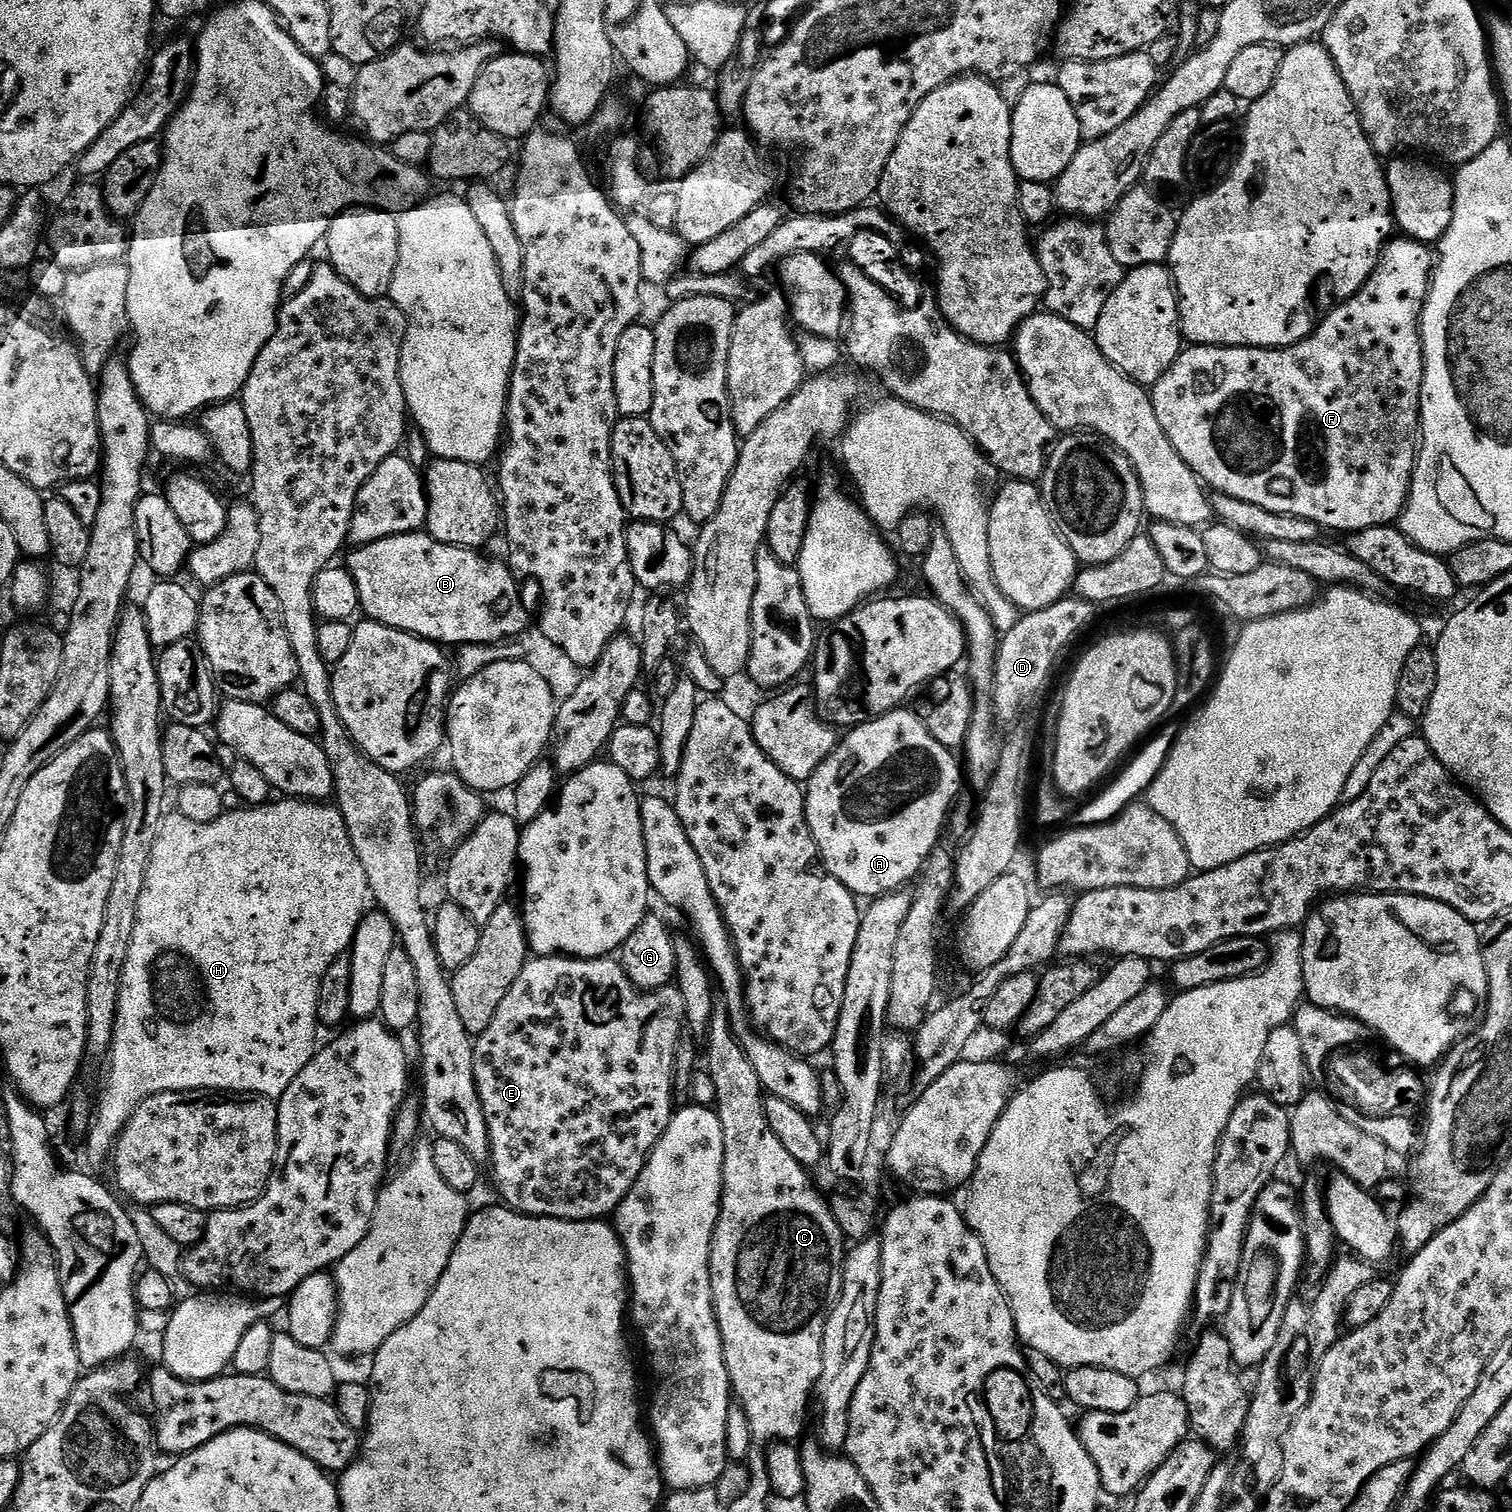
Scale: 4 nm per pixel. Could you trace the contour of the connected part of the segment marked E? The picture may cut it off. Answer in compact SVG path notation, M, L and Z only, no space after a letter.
M536 956L529 959L524 965L522 974L518 974L518 978L514 978L514 986L510 986L510 990L506 990L506 998L502 998L502 1006L498 1006L498 1012L494 1014L494 1020L490 1022L490 1026L486 1026L486 1030L481 1036L475 1037L472 1046L472 1061L474 1062L474 1082L476 1089L480 1095L482 1102L482 1110L486 1118L486 1130L488 1131L488 1150L490 1153L490 1169L496 1175L496 1180L501 1184L500 1196L505 1205L511 1208L513 1212L522 1212L525 1216L549 1216L550 1218L558 1218L559 1220L599 1220L608 1218L615 1213L617 1206L626 1198L626 1194L634 1186L634 1182L638 1178L638 1174L644 1169L644 1164L648 1160L649 1154L654 1150L654 1146L662 1138L662 1134L670 1126L674 1115L674 1107L672 1108L672 1096L674 1097L674 1088L670 1083L669 1077L675 1073L678 1065L676 1063L676 1044L680 1041L682 1035L682 1005L680 1002L680 991L675 986L666 988L657 988L654 992L642 992L634 987L630 982L630 978L626 974L626 970L621 966L619 959L600 956L597 960L582 960L571 956Z

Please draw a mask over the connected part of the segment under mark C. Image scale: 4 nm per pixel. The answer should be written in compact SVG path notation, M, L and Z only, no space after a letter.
M713 1011L706 1039L708 1039L706 1071L710 1074L710 1078L714 1078L714 1090L716 1091L714 1111L722 1122L722 1138L724 1139L724 1189L710 1250L710 1278L712 1279L712 1305L718 1318L718 1330L722 1334L728 1381L732 1383L733 1397L746 1410L746 1418L750 1418L752 1438L757 1445L771 1446L777 1442L796 1442L804 1432L804 1415L808 1412L808 1399L810 1401L813 1399L816 1384L820 1381L822 1374L822 1338L826 1330L826 1322L832 1313L832 1307L838 1302L842 1290L846 1237L835 1220L829 1201L827 1199L824 1201L820 1197L819 1190L812 1185L812 1180L808 1177L811 1176L809 1169L803 1168L787 1152L786 1146L782 1146L778 1134L774 1134L774 1130L770 1130L770 1122L764 1109L766 1099L764 1087L758 1074L754 1071L754 1066L750 1066L750 1062L746 1058L744 1047L740 1044L736 1031L732 1028L727 1011Z

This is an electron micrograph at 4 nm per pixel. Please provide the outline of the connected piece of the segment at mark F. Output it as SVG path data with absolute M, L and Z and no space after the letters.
M1411 238L1396 239L1389 239L1388 243L1385 244L1383 252L1380 253L1380 261L1376 264L1376 269L1370 274L1370 278L1362 286L1362 290L1354 293L1349 300L1337 303L1335 305L1337 308L1321 324L1319 321L1305 340L1299 340L1296 344L1289 346L1289 348L1210 348L1207 346L1188 346L1181 351L1180 357L1172 363L1172 368L1166 370L1166 374L1162 374L1162 378L1158 378L1156 384L1151 385L1150 395L1154 406L1154 414L1158 414L1158 422L1166 434L1166 438L1170 438L1174 450L1178 450L1178 454L1188 463L1190 470L1196 473L1209 489L1211 489L1210 487L1216 488L1212 490L1215 490L1219 495L1233 496L1242 502L1254 502L1254 506L1262 506L1271 512L1306 518L1310 522L1320 525L1321 529L1328 530L1328 528L1333 528L1336 532L1344 532L1343 534L1361 532L1367 528L1382 526L1383 524L1392 526L1399 521L1400 515L1404 513L1408 503L1408 492L1412 489L1412 471L1416 468L1418 433L1420 431L1420 395L1422 394L1422 382L1424 381L1424 347L1420 341L1420 315L1424 309L1425 302L1428 300L1428 290L1434 271L1434 256L1433 253L1432 256L1428 253L1431 252L1429 245L1421 244L1419 240Z

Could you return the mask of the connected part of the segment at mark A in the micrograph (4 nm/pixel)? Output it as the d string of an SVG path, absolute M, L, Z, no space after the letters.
M901 706L892 712L887 712L884 716L879 716L877 720L868 720L865 724L855 725L845 735L849 736L845 740L843 737L837 743L836 749L828 755L826 762L822 762L822 766L818 766L818 770L814 770L814 774L806 782L804 809L808 819L808 829L812 832L816 849L820 852L820 862L831 876L838 878L838 882L842 882L842 886L846 886L846 890L850 890L857 898L885 896L888 892L894 892L911 885L919 877L924 864L928 861L928 856L941 843L940 831L944 828L944 819L947 818L948 811L951 810L952 803L955 802L956 795L960 792L962 764L957 753L951 748L942 746L942 742L938 742L938 738L934 738L934 734L930 734L923 719L919 715L915 716L914 713L907 712L906 709L907 707Z

